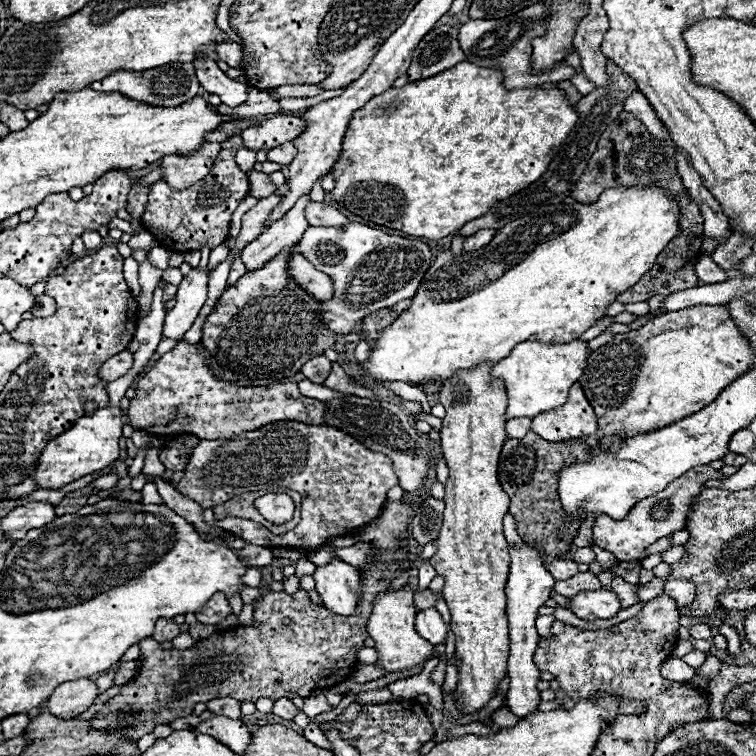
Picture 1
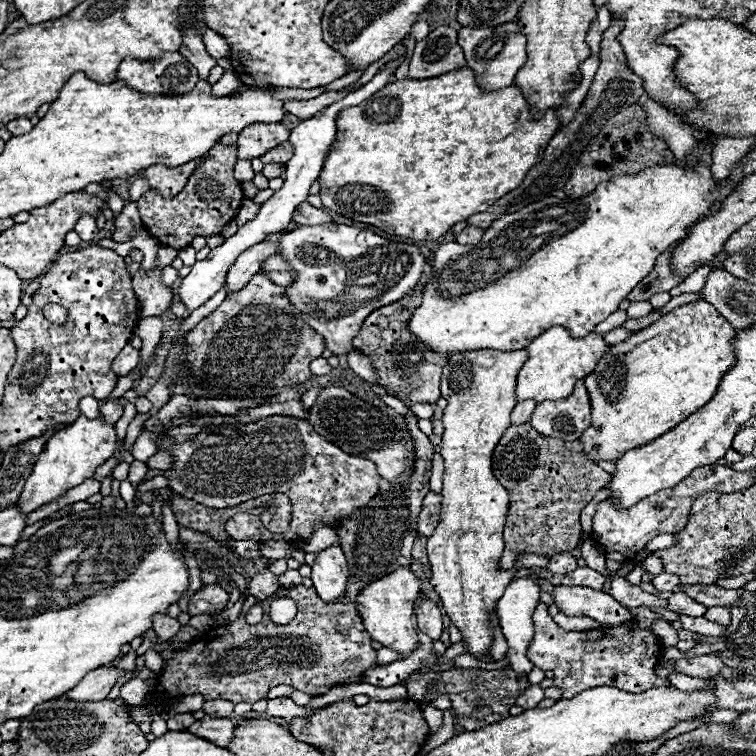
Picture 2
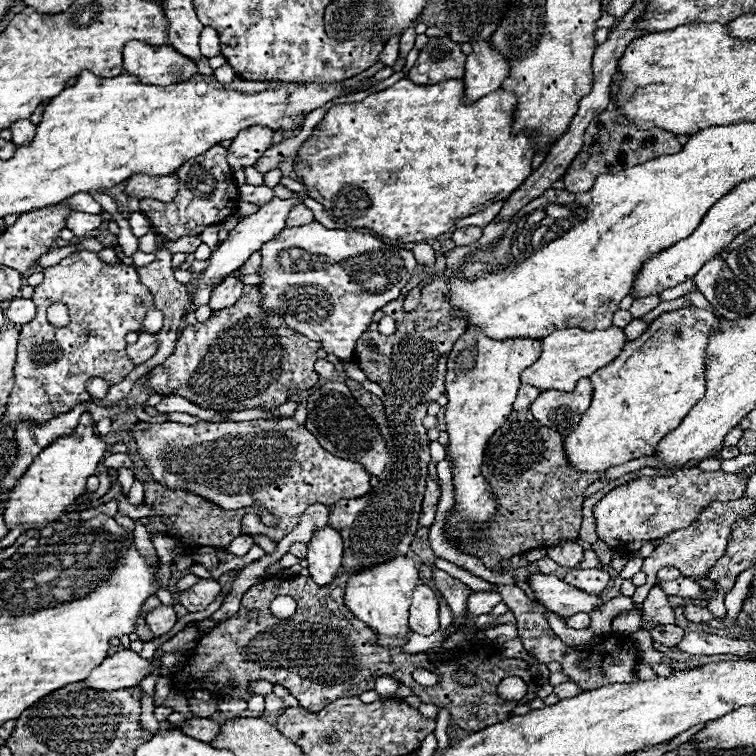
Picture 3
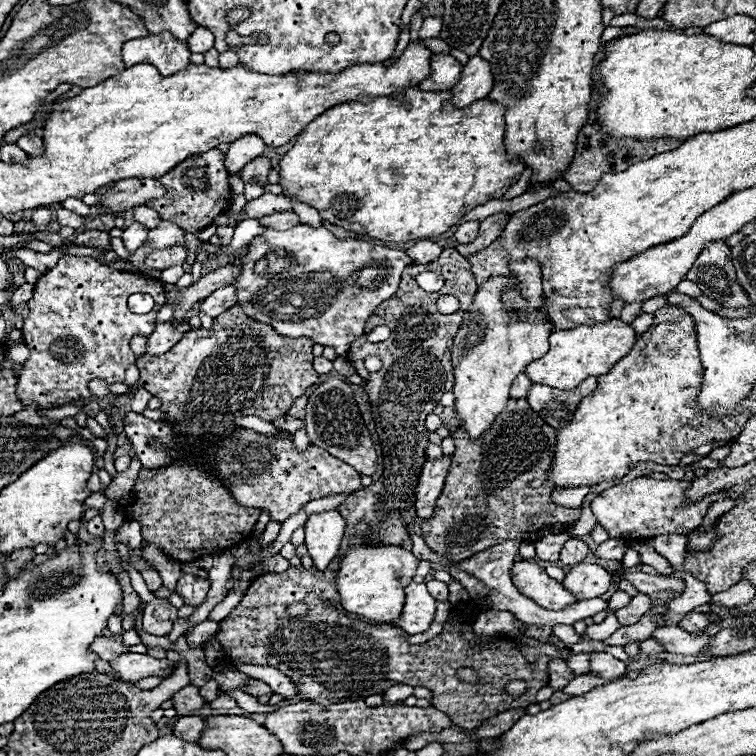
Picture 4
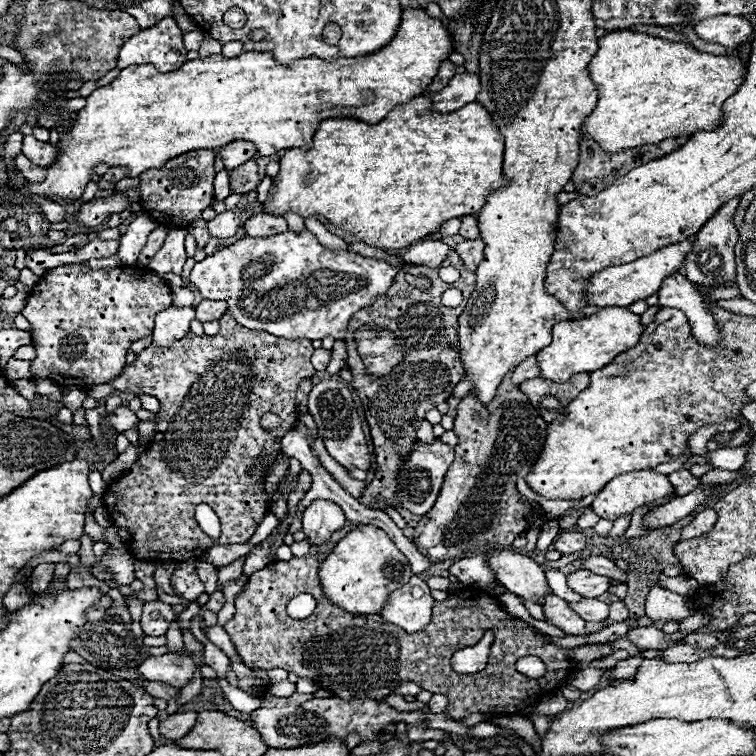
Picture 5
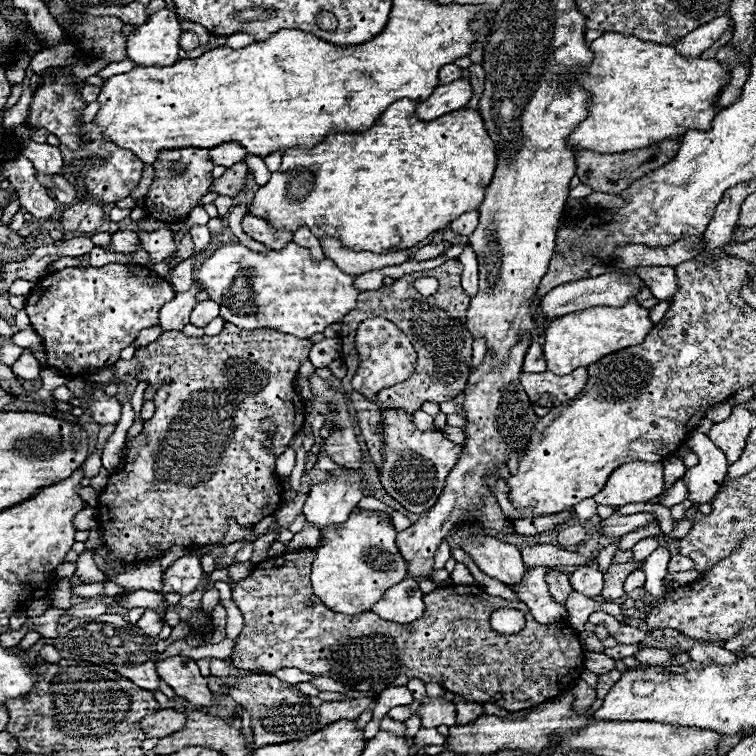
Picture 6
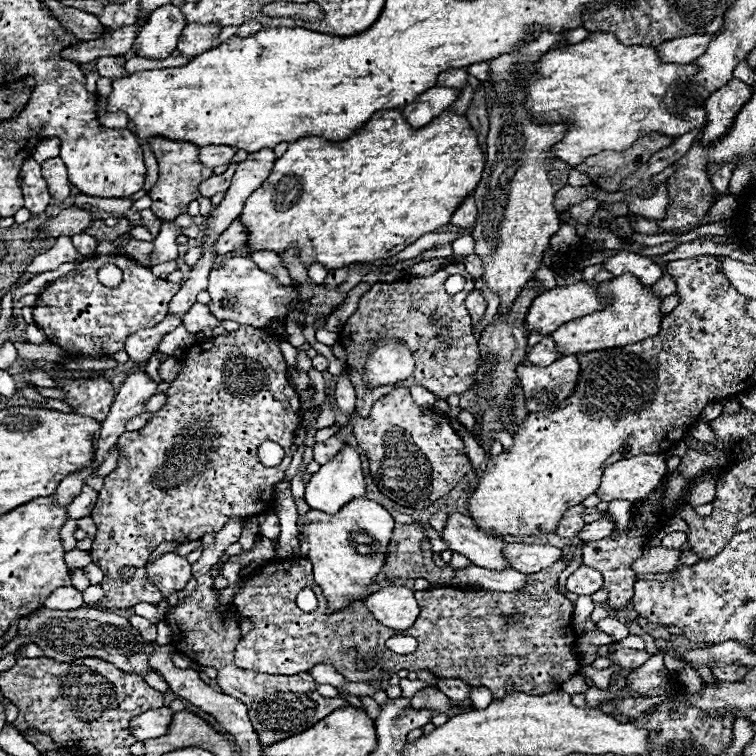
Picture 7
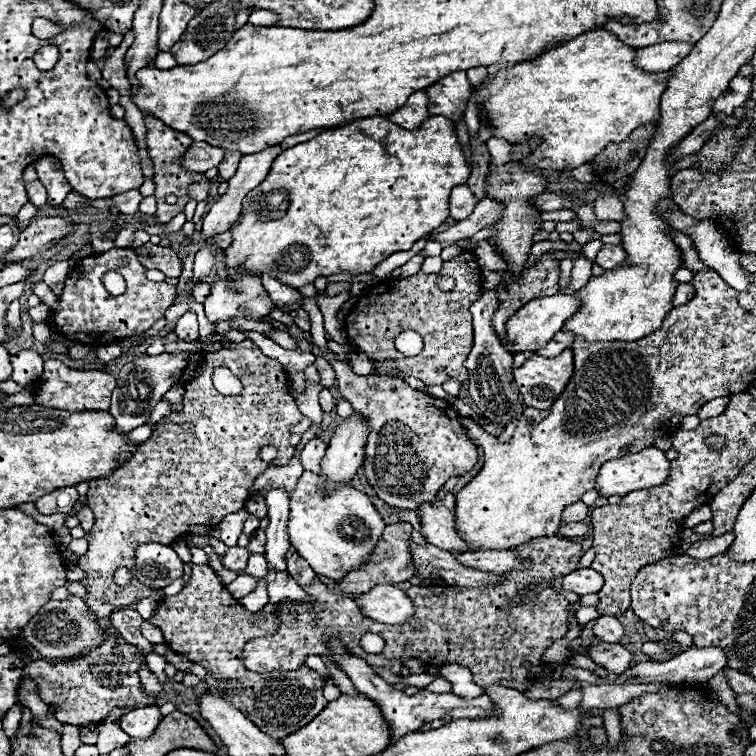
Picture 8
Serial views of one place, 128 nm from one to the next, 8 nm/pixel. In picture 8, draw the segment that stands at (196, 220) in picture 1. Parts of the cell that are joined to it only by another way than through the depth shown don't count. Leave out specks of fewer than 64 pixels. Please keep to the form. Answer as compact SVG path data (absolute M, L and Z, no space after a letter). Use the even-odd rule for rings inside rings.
M144 114L144 124L146 124L146 148L148 154L154 162L154 182L156 182L156 192L154 196L158 198L158 212L156 212L156 220L158 222L168 222L172 220L178 212L184 210L188 198L188 186L192 182L200 182L204 176L196 174L196 172L188 172L180 166L180 158L182 154L188 150L188 146L192 144L192 138L188 138L186 134L180 134L176 130L170 130L168 126L164 126L164 122L160 122L158 118L152 118L152 114ZM166 196L176 196L178 202L168 204L164 202Z

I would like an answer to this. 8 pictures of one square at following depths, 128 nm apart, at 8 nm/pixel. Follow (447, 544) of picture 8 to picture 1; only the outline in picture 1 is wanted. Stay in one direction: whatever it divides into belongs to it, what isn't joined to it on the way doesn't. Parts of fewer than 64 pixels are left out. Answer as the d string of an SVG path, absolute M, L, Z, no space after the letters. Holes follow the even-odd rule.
M590 590L568 600L570 610L582 620L610 620L620 612L620 600L610 590Z

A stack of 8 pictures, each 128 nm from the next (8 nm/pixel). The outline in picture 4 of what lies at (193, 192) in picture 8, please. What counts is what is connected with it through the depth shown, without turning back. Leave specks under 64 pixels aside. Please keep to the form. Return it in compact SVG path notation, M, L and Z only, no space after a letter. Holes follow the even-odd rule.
M260 156L260 158L254 158L252 162L248 162L244 166L244 170L238 172L238 176L242 178L244 184L252 182L252 184L262 184L264 186L268 172L270 172L270 162L268 162L268 158Z

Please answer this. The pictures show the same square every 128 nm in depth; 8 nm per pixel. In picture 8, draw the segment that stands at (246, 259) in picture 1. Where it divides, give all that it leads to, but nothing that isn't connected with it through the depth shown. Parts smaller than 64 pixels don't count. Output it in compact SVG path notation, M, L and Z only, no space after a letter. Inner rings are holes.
M186 312L178 322L174 332L178 334L180 340L186 342L194 342L198 338L198 322L196 322L196 314L194 312Z

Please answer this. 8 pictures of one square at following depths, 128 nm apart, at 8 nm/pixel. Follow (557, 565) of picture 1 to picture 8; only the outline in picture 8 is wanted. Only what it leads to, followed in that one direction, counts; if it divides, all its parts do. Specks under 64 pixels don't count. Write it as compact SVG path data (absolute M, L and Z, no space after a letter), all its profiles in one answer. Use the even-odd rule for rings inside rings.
M574 502L570 506L564 508L564 514L562 514L562 520L564 522L580 522L588 516L588 506L584 502Z

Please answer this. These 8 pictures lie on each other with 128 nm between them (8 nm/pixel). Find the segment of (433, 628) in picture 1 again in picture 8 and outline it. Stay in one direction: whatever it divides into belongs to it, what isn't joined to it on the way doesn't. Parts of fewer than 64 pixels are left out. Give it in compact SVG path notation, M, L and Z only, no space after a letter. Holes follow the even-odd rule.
M376 584L372 590L360 594L356 604L366 618L382 624L404 624L414 614L410 598L392 584Z

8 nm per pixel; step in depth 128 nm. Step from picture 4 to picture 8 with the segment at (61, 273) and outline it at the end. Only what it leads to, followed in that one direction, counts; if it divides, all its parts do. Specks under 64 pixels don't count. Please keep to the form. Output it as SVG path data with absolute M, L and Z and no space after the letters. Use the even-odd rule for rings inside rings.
M112 248L104 254L92 254L88 258L82 258L76 262L76 266L72 268L72 272L68 274L66 282L64 282L64 292L58 300L58 310L52 312L48 324L52 324L56 328L58 334L62 334L64 338L72 340L72 342L82 342L90 348L100 348L100 346L106 346L106 344L114 344L114 342L120 342L122 338L126 336L132 336L132 334L142 334L146 332L158 318L164 316L166 308L170 308L176 300L176 288L166 284L166 282L152 282L146 278L146 268L138 262L138 256L132 248ZM126 258L128 260L128 266L118 266L120 260ZM106 272L120 272L126 280L126 292L122 296L112 296L104 284L102 284L102 278Z

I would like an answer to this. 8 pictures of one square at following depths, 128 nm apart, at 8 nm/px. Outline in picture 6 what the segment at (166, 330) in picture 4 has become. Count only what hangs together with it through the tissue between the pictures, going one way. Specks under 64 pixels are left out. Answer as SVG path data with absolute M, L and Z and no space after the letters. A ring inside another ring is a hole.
M194 282L190 290L178 292L172 302L168 302L160 310L160 326L164 330L182 330L188 324L188 314L192 312L192 306L196 306L196 294L202 290L200 282Z

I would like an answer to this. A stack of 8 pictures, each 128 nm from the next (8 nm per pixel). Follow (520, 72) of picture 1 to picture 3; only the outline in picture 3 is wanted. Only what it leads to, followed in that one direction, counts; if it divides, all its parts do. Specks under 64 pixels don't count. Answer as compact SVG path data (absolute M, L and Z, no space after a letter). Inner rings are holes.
M490 40L474 42L466 60L464 102L474 102L502 86L508 76L508 62L490 46Z

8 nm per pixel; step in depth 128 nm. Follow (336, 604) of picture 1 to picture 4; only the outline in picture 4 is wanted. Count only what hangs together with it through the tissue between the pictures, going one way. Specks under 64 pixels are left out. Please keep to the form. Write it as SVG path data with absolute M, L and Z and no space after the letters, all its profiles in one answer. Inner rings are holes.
M326 510L312 514L304 526L306 548L318 570L324 570L332 558L338 556L340 540L344 536L346 522L338 510Z

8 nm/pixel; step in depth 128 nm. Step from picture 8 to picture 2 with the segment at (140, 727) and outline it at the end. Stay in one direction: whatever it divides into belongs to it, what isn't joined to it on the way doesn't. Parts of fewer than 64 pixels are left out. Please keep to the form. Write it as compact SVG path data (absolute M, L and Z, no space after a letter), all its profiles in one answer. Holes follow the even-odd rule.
M204 716L202 720L196 720L192 726L188 726L188 732L196 734L196 736L200 736L204 740L210 740L216 746L226 748L228 742L234 736L234 728L236 728L234 722L228 720L228 718L210 718L210 716Z

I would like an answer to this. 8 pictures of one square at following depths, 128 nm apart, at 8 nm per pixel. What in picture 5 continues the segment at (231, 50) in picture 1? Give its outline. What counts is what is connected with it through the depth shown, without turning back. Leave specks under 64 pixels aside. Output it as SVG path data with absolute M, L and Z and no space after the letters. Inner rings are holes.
M198 30L184 34L184 46L186 46L186 50L200 50L202 40L204 40L204 36Z

